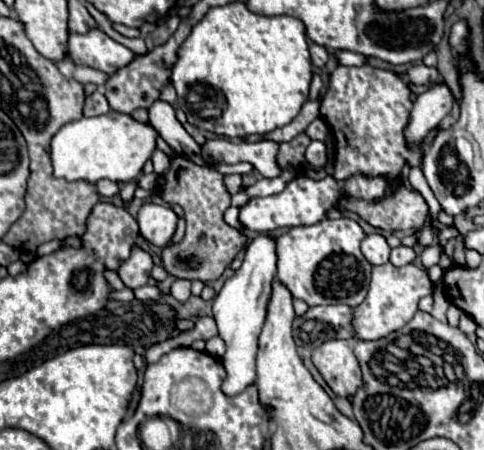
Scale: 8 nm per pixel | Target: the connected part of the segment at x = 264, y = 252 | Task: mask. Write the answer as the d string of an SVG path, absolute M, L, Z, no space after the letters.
M267 235L257 237L247 245L241 269L235 271L233 277L225 281L223 289L213 301L213 317L219 327L219 337L225 341L225 355L221 357L221 365L225 367L227 375L221 385L221 391L227 397L235 397L237 393L243 393L249 385L255 383L257 339L267 315L267 303L271 297L271 281L275 279L275 273L277 273L275 241Z

